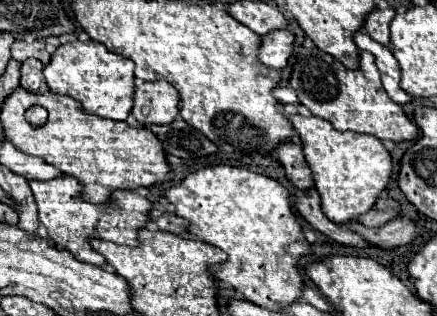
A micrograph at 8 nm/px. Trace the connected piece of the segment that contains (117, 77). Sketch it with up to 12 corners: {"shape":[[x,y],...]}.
{"shape":[[96,41],[60,45],[44,67],[52,93],[126,121],[134,63]]}

